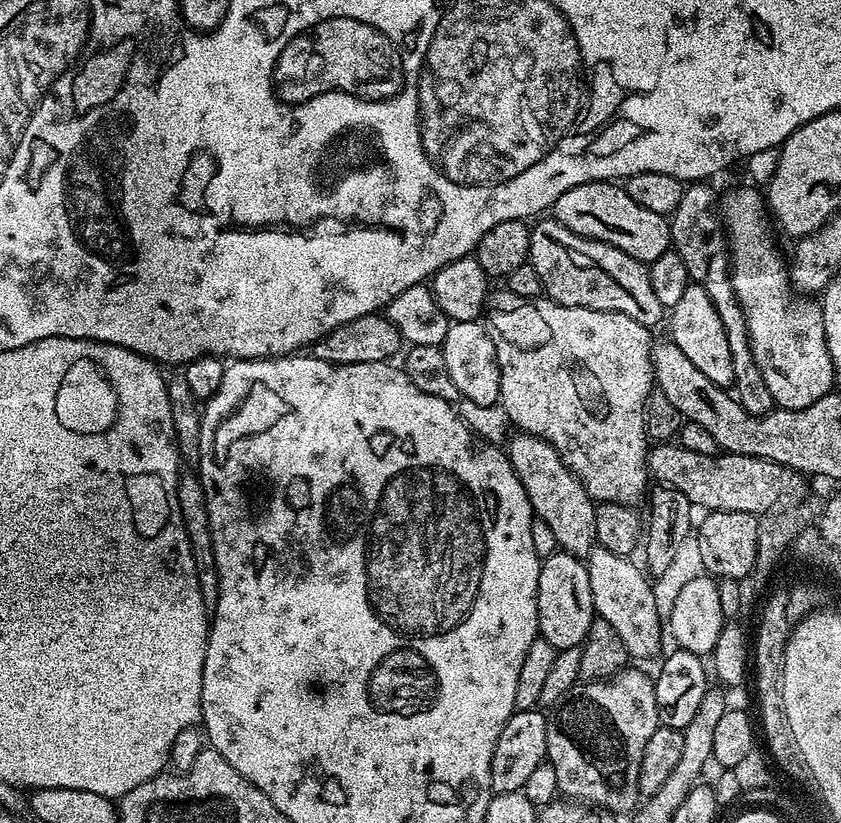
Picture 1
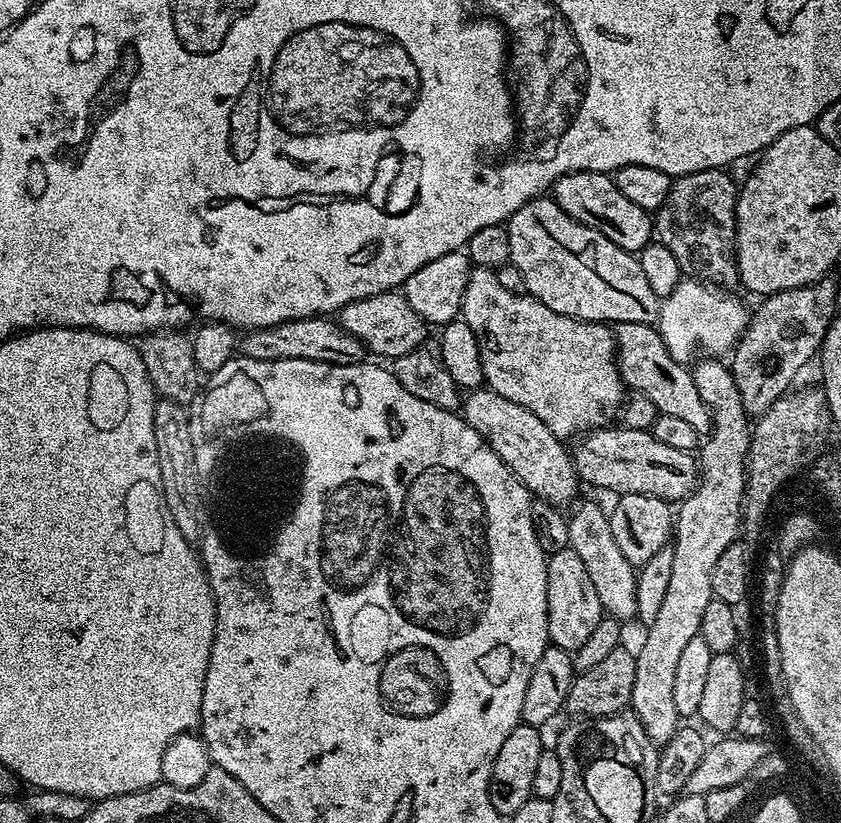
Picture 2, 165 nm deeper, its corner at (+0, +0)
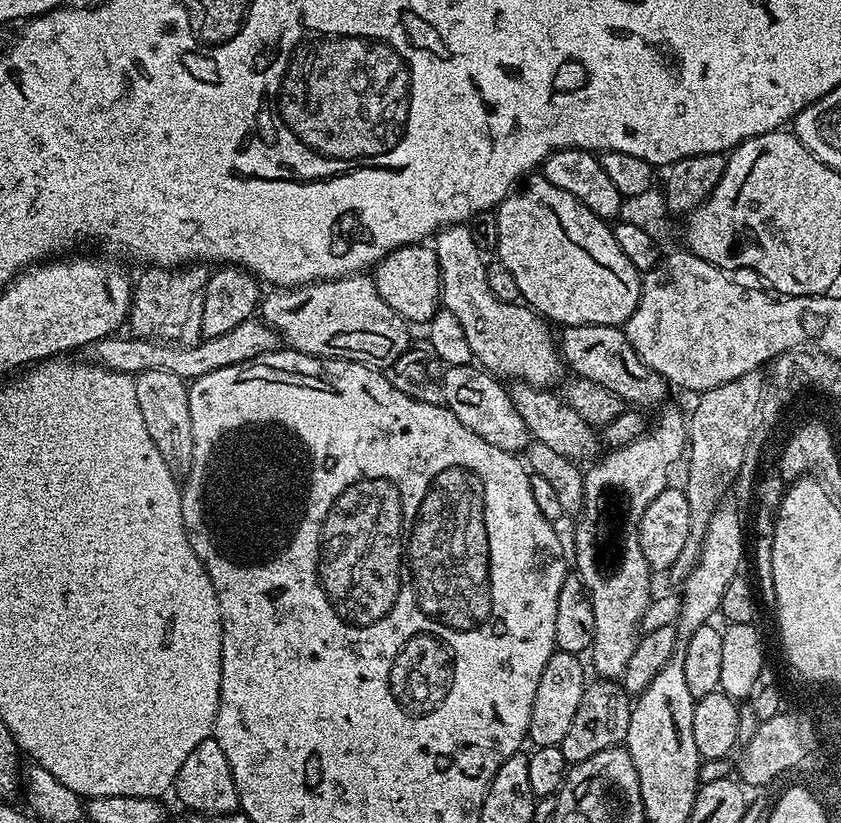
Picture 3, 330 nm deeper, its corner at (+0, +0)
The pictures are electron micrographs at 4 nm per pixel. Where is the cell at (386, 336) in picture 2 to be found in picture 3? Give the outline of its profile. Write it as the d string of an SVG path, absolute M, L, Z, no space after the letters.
M368 274L344 276L341 280L321 280L291 290L272 290L263 297L258 312L264 323L275 328L297 352L308 356L347 358L369 366L390 366L410 346L409 325L378 294L375 279Z

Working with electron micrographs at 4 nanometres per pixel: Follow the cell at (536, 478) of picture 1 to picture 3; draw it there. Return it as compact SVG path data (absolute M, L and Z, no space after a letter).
M475 363L448 366L444 370L444 404L454 414L454 418L466 426L466 430L474 430L478 438L486 438L490 446L520 454L528 448L530 435L522 414L514 410L511 391L503 386L505 387L491 372L484 371Z

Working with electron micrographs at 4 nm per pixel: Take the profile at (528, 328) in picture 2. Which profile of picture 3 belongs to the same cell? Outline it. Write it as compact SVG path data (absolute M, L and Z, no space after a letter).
M463 223L440 229L435 233L434 247L440 266L443 307L462 322L473 361L484 371L508 382L520 381L543 389L558 383L566 365L554 332L552 336L553 329L539 312L520 302L502 302L493 294L488 285L486 260L474 246L471 227Z

